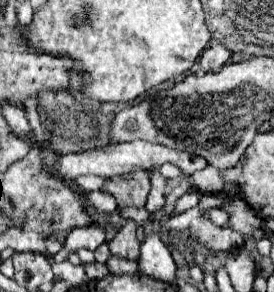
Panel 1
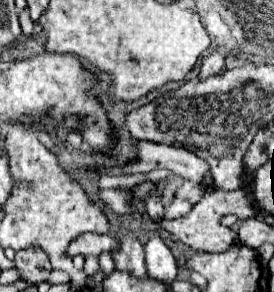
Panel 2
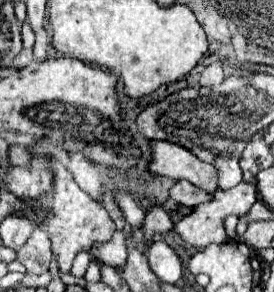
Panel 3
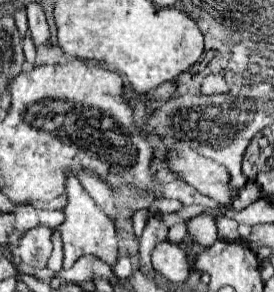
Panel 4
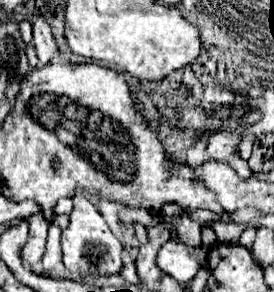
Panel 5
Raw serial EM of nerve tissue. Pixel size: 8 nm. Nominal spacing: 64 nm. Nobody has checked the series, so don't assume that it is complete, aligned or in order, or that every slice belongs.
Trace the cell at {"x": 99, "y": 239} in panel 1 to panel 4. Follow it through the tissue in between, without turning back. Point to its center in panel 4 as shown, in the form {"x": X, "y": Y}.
{"x": 123, "y": 269}

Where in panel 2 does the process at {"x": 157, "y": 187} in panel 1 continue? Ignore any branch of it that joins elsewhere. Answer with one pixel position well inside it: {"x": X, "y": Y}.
{"x": 154, "y": 206}

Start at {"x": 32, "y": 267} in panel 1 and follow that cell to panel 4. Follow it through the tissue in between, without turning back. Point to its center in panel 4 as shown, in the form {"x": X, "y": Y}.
{"x": 37, "y": 247}

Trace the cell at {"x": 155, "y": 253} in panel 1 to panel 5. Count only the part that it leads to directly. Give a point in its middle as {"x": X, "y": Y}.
{"x": 176, "y": 259}

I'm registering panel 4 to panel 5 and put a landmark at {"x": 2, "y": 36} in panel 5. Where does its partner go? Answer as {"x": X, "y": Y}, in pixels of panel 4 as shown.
{"x": 0, "y": 39}

